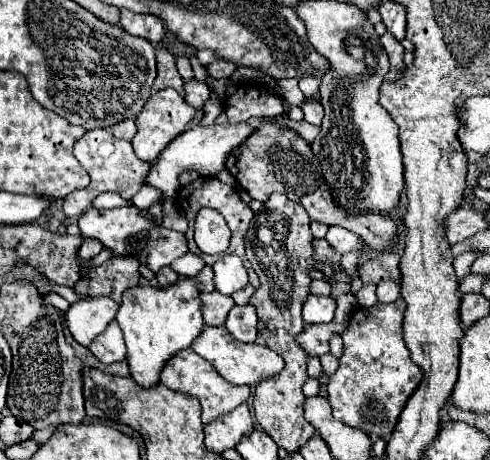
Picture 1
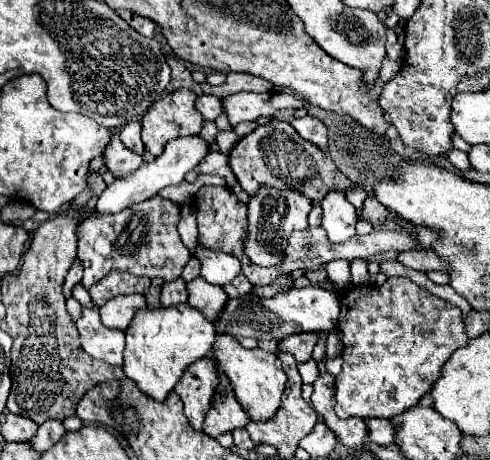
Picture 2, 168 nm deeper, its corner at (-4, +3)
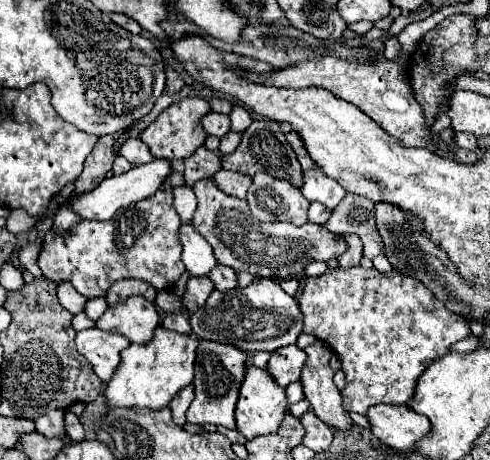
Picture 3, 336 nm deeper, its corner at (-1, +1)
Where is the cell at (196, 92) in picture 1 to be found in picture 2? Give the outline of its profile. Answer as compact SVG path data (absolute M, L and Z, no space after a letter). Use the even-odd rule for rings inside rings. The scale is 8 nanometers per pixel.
M200 95L196 99L196 109L202 113L204 119L216 119L222 113L222 101L214 95Z

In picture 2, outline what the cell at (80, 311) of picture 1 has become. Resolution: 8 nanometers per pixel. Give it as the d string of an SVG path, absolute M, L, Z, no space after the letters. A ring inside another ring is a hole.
M118 295L102 307L102 323L106 327L118 327L126 331L130 319L134 317L134 311L144 305L146 305L144 295Z

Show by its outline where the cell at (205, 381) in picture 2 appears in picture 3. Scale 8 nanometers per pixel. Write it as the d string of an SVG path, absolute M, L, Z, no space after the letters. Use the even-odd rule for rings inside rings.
M189 385L187 389L183 389L183 393L179 393L179 397L175 397L175 401L169 405L169 407L171 407L171 415L173 415L175 425L183 427L183 425L187 423L185 413L187 413L191 401L193 401L193 385Z

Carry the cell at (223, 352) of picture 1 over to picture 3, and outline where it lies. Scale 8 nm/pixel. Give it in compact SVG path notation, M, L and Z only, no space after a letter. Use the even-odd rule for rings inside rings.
M247 367L241 391L239 391L239 401L237 401L237 411L235 411L235 419L237 419L237 431L241 435L245 435L247 441L259 437L259 435L273 435L277 433L283 417L287 415L287 397L285 397L285 389L275 385L275 381L271 381L271 377L267 377L265 369Z

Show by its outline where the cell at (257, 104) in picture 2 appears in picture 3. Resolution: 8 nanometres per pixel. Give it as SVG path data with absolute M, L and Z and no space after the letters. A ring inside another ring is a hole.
M235 105L233 107L233 111L231 111L231 129L235 131L235 133L241 133L241 131L245 131L249 125L251 125L251 113L247 111L247 109L243 109L243 107L239 107L239 105Z

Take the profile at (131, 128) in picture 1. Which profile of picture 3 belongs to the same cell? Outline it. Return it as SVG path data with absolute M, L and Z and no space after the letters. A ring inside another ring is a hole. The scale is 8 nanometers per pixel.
M129 137L129 139L121 145L121 151L119 151L119 153L121 153L129 163L133 163L133 165L145 165L145 163L149 163L149 161L155 159L155 157L151 155L149 147L143 145L141 139L137 139L137 137Z

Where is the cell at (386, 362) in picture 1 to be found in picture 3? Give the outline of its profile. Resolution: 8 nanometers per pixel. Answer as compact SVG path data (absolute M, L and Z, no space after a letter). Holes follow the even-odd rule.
M361 265L347 269L329 269L319 277L307 277L299 297L299 309L303 313L303 333L315 335L325 341L341 361L341 369L347 377L347 387L343 389L343 407L365 415L371 405L403 405L415 393L419 375L427 365L445 353L449 347L469 335L469 325L457 313L451 313L433 293L413 277L403 277L399 271L391 269L379 273L377 269L365 269Z

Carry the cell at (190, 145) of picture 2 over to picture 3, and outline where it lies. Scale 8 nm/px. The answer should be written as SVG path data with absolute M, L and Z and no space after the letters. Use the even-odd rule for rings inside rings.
M155 159L155 161L147 163L147 165L137 165L137 167L133 167L131 171L127 171L123 175L113 175L109 179L103 179L93 191L71 195L69 207L75 209L75 213L81 219L95 219L95 221L111 219L117 209L127 207L127 205L131 205L135 201L141 201L141 199L153 195L157 189L161 189L161 185L163 185L163 181L165 181L165 177L169 173L171 173L171 163L163 161L163 159Z

